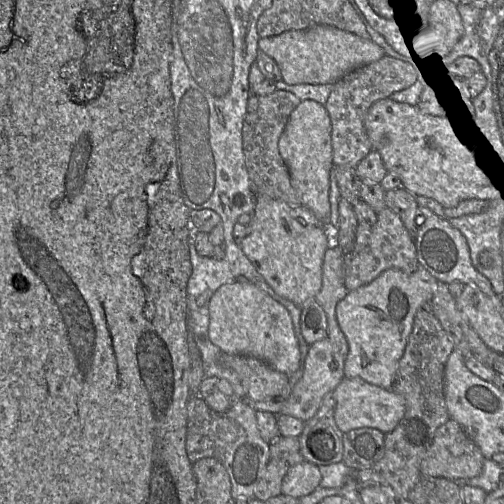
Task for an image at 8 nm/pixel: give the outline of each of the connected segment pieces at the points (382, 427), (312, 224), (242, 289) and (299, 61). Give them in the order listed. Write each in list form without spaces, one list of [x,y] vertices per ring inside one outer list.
[[[360,377],[344,378],[333,394],[335,399],[334,419],[343,433],[358,428],[375,428],[388,434],[395,429],[406,412],[406,403],[401,395],[393,389],[370,384]]]
[[[256,196],[252,215],[241,215],[238,222],[250,227],[250,232],[241,242],[240,248],[273,291],[301,306],[307,299],[315,298],[322,286],[322,265],[331,237],[328,229],[306,207],[294,207],[283,201],[265,196]]]
[[[251,282],[224,284],[213,294],[209,339],[228,355],[251,356],[288,376],[300,367],[300,349],[289,312]]]
[[[315,25],[260,38],[258,48],[277,63],[281,81],[290,85],[334,84],[347,73],[386,56],[383,49],[371,39],[329,25]]]

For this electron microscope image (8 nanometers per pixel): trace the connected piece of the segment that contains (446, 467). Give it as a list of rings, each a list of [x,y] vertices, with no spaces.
[[[453,419],[440,426],[421,462],[422,477],[443,477],[464,482],[481,474],[485,457],[465,430]]]

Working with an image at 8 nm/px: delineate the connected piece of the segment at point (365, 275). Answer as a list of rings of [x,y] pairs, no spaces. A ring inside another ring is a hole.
[[[388,207],[376,213],[377,222],[370,229],[358,224],[354,248],[344,255],[344,278],[348,292],[369,284],[386,270],[396,269],[411,274],[418,267],[415,244],[400,217]]]

